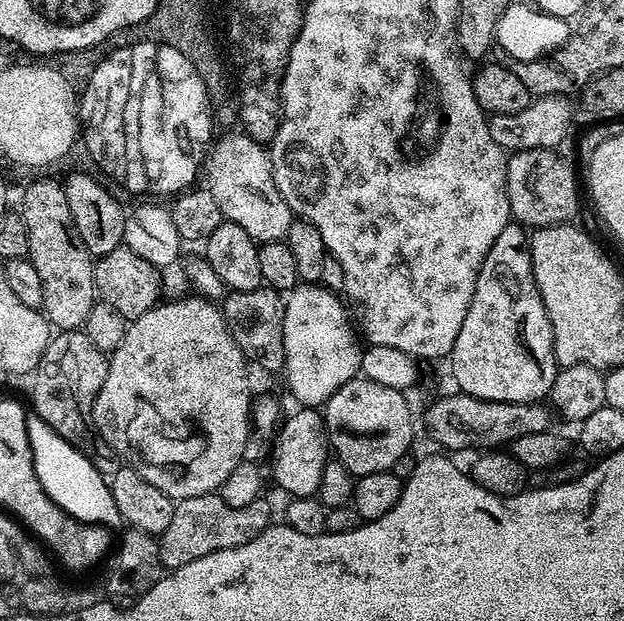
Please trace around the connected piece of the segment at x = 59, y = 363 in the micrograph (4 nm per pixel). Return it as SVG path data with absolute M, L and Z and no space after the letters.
M60 330L49 339L32 380L32 404L35 415L42 417L66 442L73 445L105 478L118 474L120 455L100 436L94 422L94 398L102 390L108 373L108 356L90 342L83 330Z

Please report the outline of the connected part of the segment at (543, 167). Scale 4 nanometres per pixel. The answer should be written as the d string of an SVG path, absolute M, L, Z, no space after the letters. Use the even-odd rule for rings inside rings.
M550 148L522 150L508 156L508 201L512 211L511 219L521 226L535 230L551 224L562 224L573 219L572 215L580 208L580 188L576 185L576 172L560 157L559 151Z

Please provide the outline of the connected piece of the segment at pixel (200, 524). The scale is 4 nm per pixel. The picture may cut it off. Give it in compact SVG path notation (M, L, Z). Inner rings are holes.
M207 492L198 498L175 501L174 518L170 526L158 538L160 562L165 569L181 568L206 554L218 550L230 550L258 538L274 523L272 504L267 498L250 502L250 506L226 506L226 502L216 492Z

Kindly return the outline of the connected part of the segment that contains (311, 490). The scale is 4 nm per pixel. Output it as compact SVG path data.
M297 407L297 412L283 417L278 428L278 435L275 437L276 453L272 456L272 476L276 484L284 492L289 492L289 497L316 496L322 482L322 470L330 459L330 445L328 443L328 432L324 429L323 415L315 407Z

